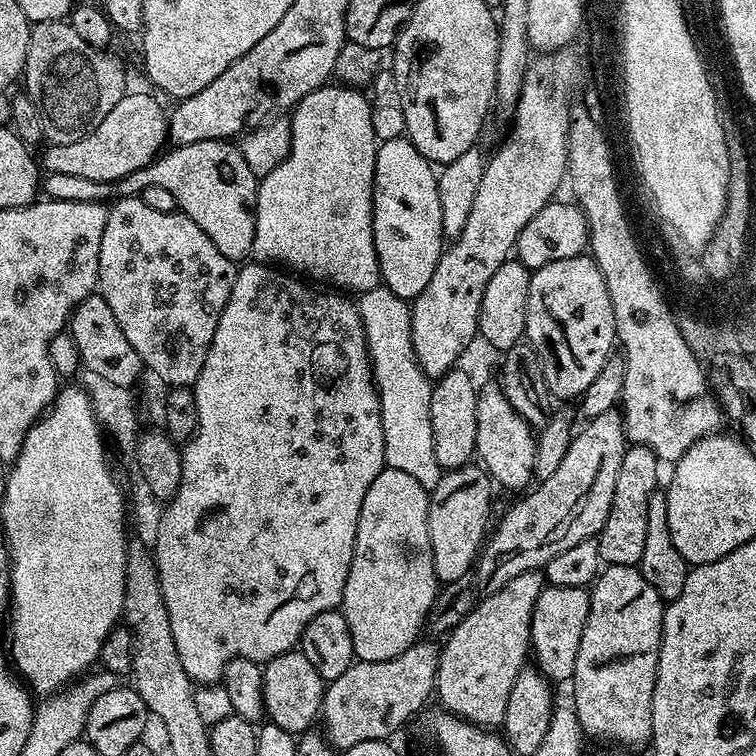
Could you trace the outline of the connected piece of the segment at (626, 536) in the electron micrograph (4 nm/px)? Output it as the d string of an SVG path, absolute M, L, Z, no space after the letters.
M632 446L622 458L622 466L618 466L618 482L614 482L614 502L610 506L610 514L606 518L606 526L602 526L598 543L600 559L608 566L636 566L642 558L642 549L646 547L646 510L652 493L657 491L656 484L657 457L648 448Z

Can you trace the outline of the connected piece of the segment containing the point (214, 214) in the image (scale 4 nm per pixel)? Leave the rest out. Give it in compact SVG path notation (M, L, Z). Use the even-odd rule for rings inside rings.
M223 139L185 144L174 150L177 152L165 151L151 164L139 168L124 179L106 184L68 174L48 174L45 180L43 177L42 192L45 197L54 200L92 200L96 204L104 204L115 201L117 197L143 193L143 188L161 188L166 195L172 196L173 202L177 204L173 205L200 227L202 234L214 242L216 249L227 260L240 262L245 259L244 255L252 252L258 180L244 161L243 151L236 149L235 152L227 146Z

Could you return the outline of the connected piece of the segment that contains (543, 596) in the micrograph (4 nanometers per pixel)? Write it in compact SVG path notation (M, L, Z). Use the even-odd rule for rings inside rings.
M545 586L538 594L532 611L532 636L530 648L536 652L536 664L541 676L549 681L571 681L576 673L578 646L582 642L582 630L590 612L592 597L588 588L554 588Z

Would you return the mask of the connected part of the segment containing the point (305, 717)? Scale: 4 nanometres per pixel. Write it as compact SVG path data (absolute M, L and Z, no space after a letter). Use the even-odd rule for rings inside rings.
M298 650L283 652L267 661L262 668L264 674L264 711L277 729L289 734L304 734L312 723L317 723L324 706L326 681L310 666L310 662Z

